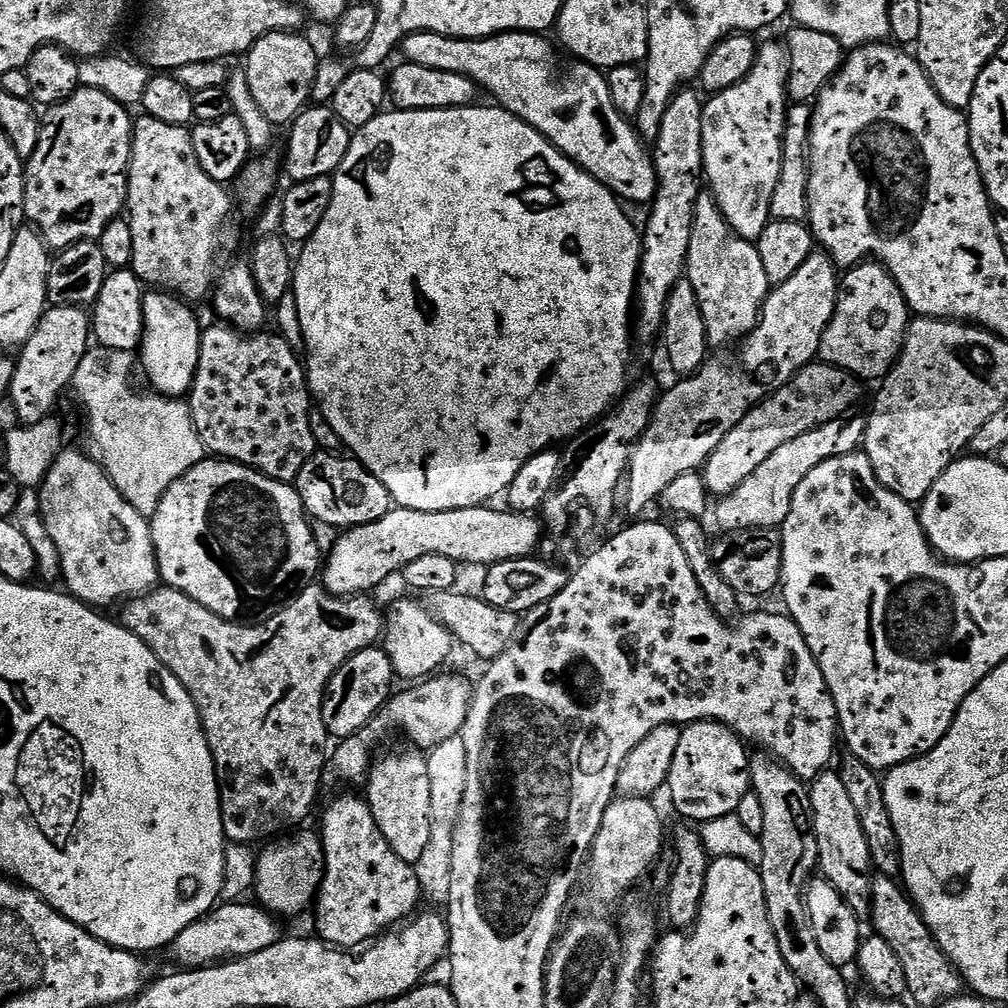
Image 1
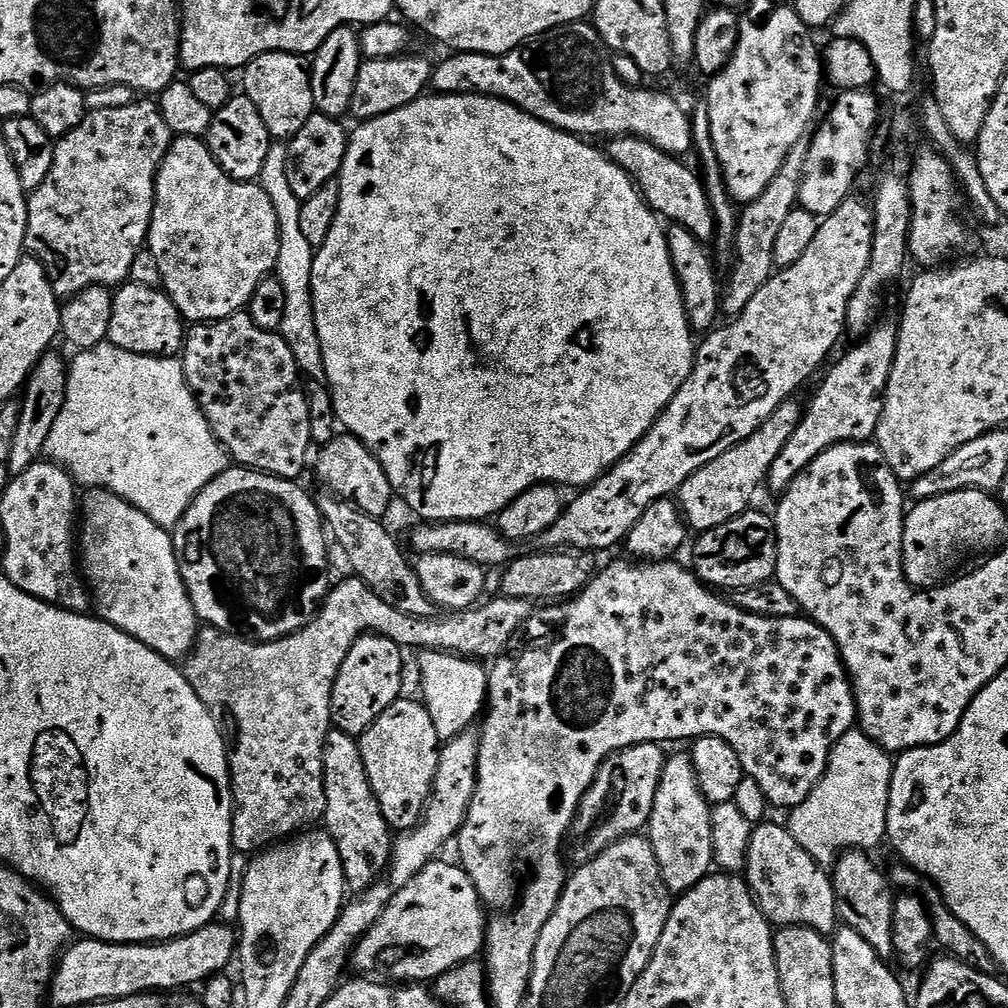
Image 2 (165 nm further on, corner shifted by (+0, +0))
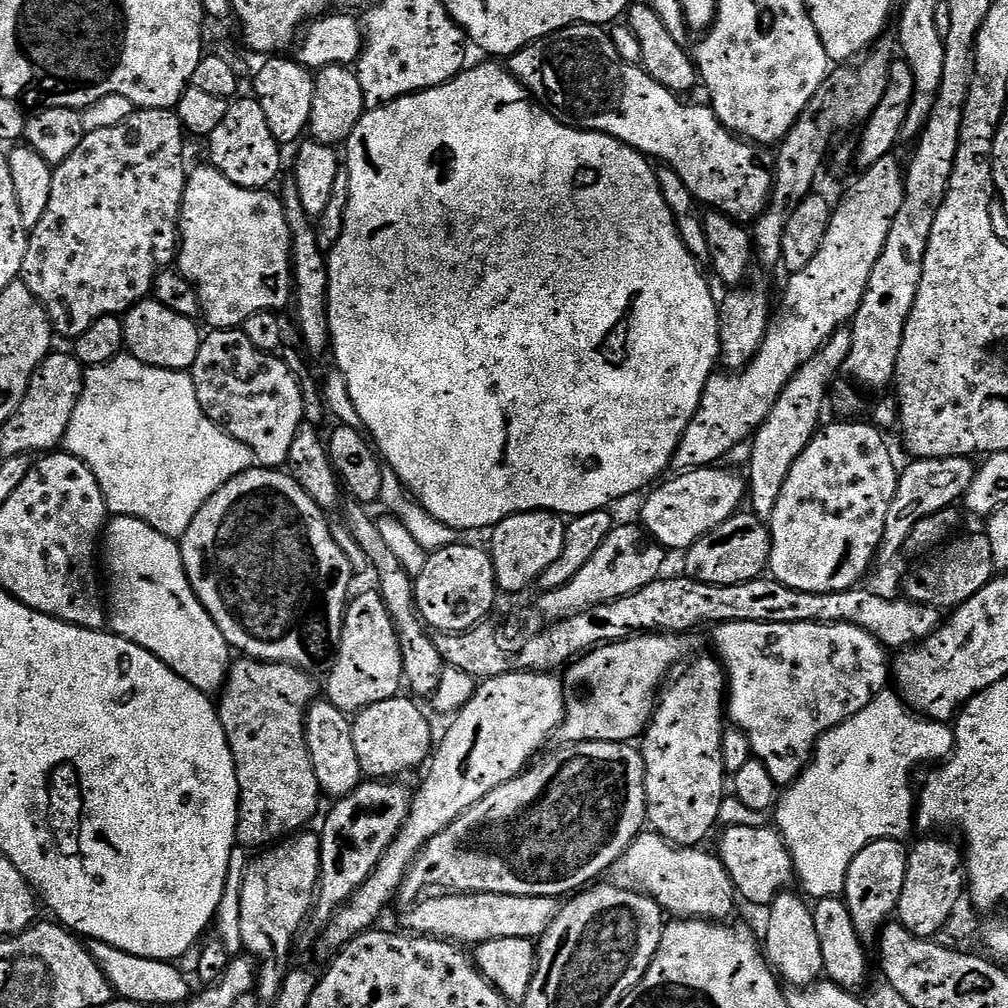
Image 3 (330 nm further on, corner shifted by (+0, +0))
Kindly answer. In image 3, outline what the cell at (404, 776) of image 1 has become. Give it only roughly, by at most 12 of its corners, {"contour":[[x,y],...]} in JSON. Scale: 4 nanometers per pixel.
{"contour":[[406,696],[355,713],[364,776],[429,759],[434,726]]}

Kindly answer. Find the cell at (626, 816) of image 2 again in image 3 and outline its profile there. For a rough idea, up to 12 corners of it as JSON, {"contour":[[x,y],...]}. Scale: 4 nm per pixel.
{"contour":[[586,740],[463,812],[420,892],[561,898],[648,819],[644,754]]}

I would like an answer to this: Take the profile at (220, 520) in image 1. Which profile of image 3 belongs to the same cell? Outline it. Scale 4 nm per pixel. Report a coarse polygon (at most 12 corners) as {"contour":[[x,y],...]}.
{"contour":[[287,471],[234,477],[179,537],[237,653],[331,665],[352,564]]}

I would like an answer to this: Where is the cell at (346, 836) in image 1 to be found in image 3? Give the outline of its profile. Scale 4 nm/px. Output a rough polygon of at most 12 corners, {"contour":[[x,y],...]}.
{"contour":[[327,699],[305,732],[321,793],[343,798],[364,772],[349,713]]}

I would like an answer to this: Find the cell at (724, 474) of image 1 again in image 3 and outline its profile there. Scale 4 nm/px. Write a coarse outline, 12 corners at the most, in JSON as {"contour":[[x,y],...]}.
{"contour":[[681,471],[639,519],[664,549],[693,548],[741,511],[745,477]]}

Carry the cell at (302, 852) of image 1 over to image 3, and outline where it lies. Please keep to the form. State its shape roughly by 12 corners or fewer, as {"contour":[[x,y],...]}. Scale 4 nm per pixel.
{"contour":[[299,833],[249,863],[243,949],[273,1003],[315,907],[320,836]]}

